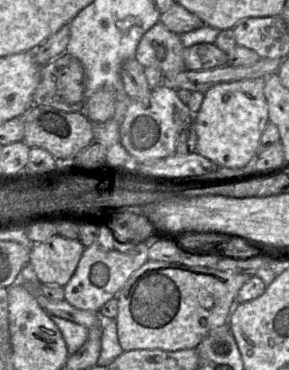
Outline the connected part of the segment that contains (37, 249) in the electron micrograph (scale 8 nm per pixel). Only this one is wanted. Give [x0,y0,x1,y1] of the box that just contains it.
[29,235,84,287]

